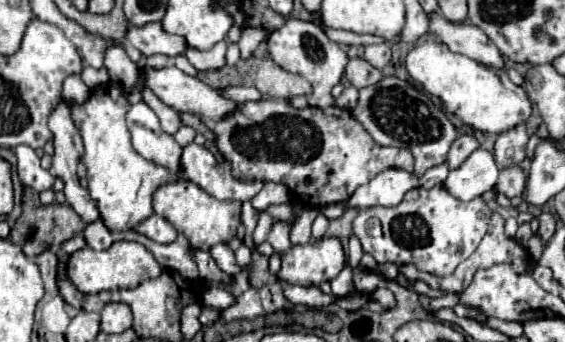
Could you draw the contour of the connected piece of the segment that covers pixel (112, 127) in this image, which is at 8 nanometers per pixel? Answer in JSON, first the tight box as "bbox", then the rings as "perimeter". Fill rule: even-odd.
{"bbox":[72,83,176,231],"perimeter":[[[108,83],[104,87],[92,89],[90,97],[78,105],[74,103],[72,119],[82,133],[84,139],[84,155],[82,161],[88,167],[88,193],[98,203],[102,221],[112,231],[136,229],[140,221],[148,219],[152,211],[152,195],[160,185],[176,181],[176,175],[154,161],[140,157],[130,139],[130,131],[126,125],[126,111],[130,109],[128,93],[122,85],[114,87]]]}

